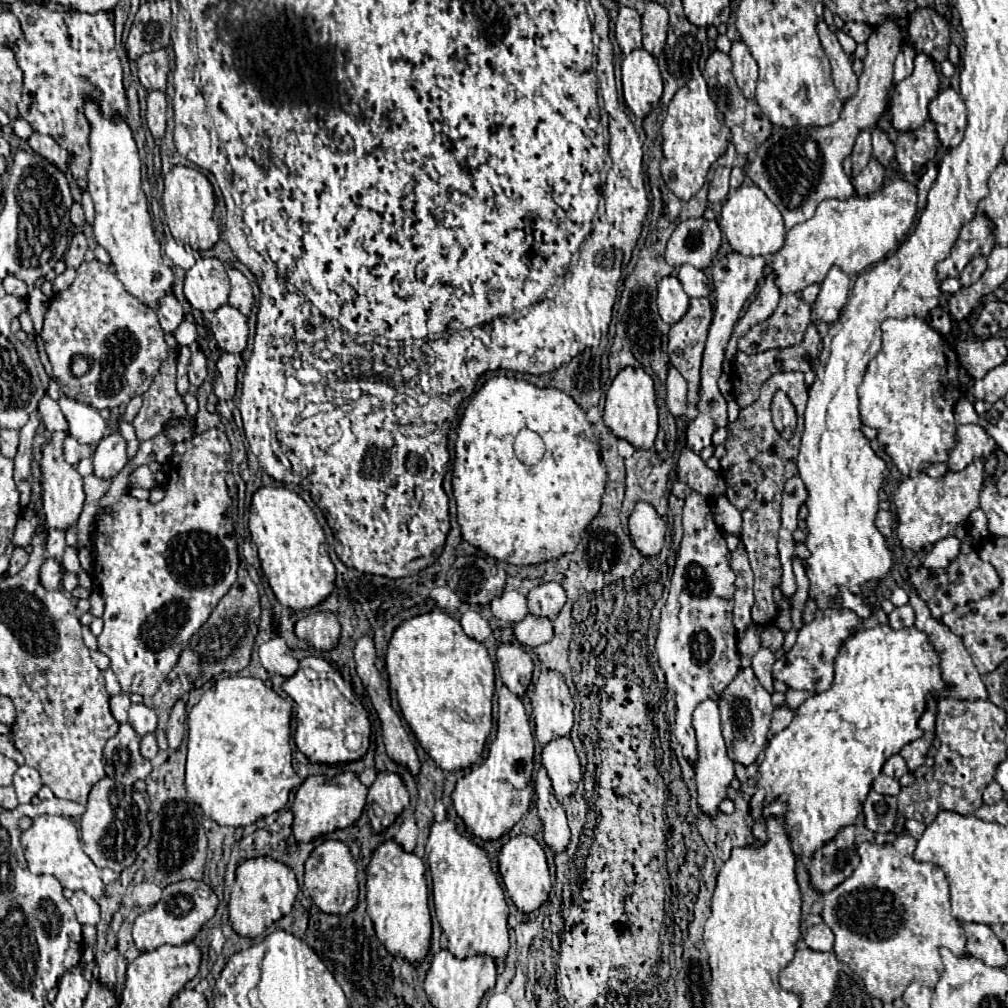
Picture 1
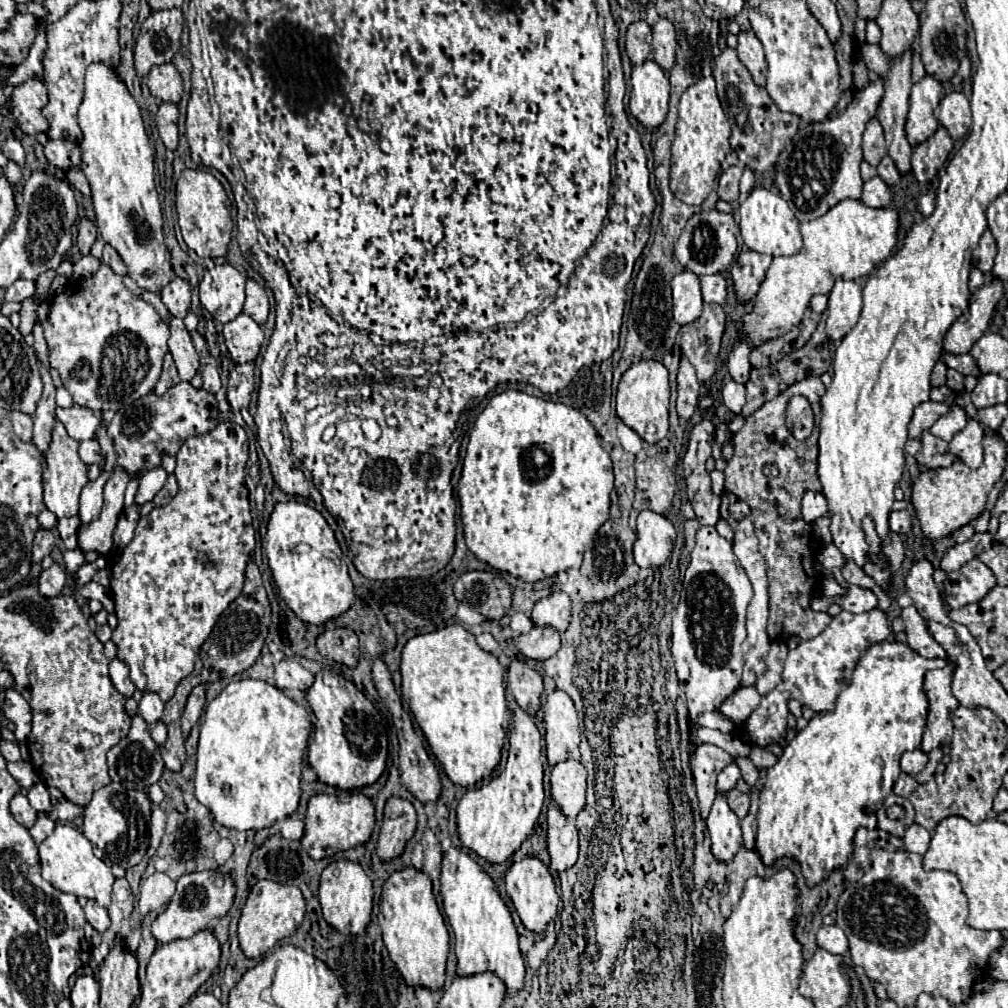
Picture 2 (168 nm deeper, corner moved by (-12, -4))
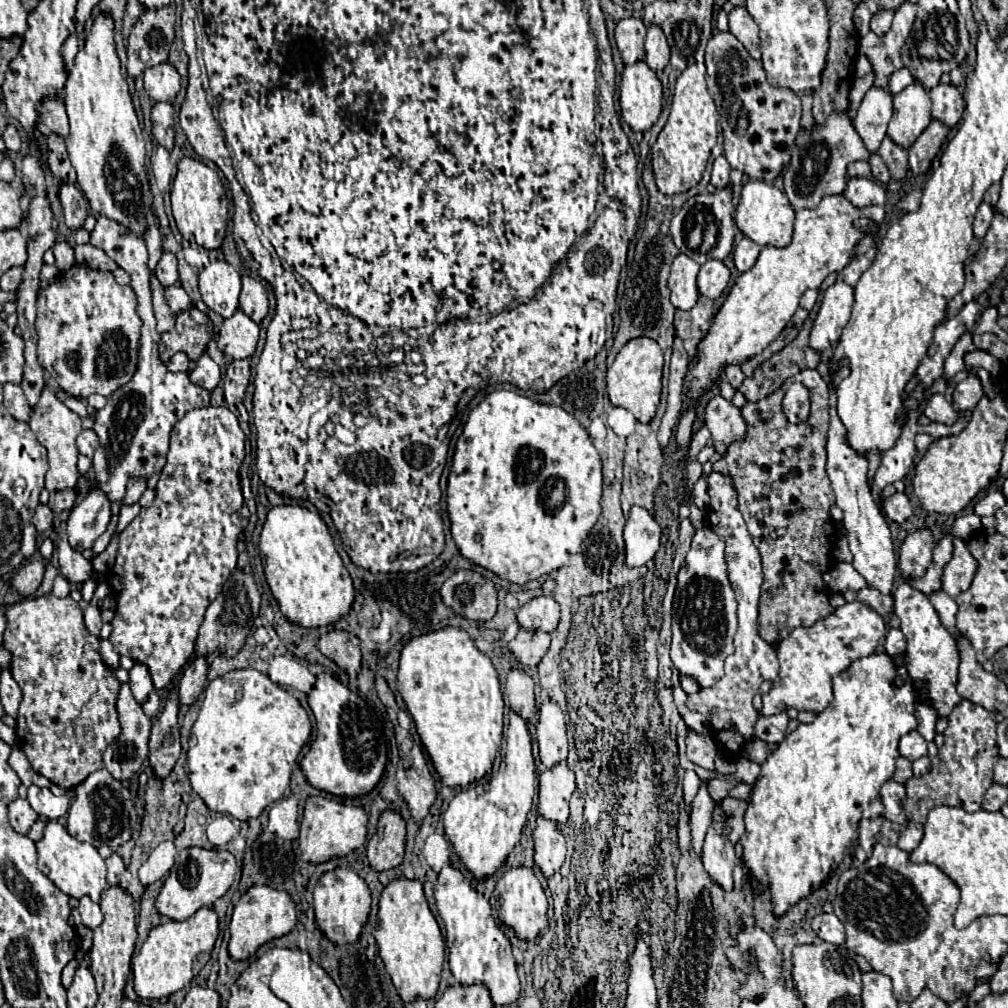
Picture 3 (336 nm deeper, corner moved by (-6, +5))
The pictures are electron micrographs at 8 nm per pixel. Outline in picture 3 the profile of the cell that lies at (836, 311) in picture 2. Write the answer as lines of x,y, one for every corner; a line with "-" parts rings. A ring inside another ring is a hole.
839,278
823,294
823,302
809,336
809,346
813,350
823,352
835,346
835,342
839,342
839,334
843,334
843,328
849,322
851,306
853,306
853,288

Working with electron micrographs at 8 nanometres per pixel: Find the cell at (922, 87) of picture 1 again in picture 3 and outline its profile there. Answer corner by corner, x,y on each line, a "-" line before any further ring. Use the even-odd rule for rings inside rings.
921,82
907,86
895,96
895,110
887,136
901,148
909,148
931,122
931,98

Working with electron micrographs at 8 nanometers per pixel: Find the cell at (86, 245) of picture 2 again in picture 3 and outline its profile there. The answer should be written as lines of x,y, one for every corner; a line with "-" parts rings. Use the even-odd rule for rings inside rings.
61,184
59,200
61,200
61,206
63,206
65,224
71,230
81,228
87,214
89,214
89,202
87,202
85,194
75,184

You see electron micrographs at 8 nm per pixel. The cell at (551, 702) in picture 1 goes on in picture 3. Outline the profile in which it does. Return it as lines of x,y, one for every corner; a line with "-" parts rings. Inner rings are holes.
545,698
539,708
537,742
539,742
539,760
545,768
557,766
567,758
565,714
551,698

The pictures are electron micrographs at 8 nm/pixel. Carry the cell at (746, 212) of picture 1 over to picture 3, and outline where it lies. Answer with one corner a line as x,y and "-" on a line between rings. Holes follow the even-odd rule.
751,180
741,190
741,200
737,204
735,222
739,230
751,238
753,242
761,246
787,246
793,236
793,222
795,222
795,210
783,190
775,188
773,184

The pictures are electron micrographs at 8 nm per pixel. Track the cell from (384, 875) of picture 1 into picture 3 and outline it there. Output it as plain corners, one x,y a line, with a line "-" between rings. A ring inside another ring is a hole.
397,878
383,890
379,900
379,924
375,926
373,936
377,940
385,970
403,1002
413,1002
417,998
429,1000
437,994
441,964
445,958
445,942
439,924
429,910
421,882

